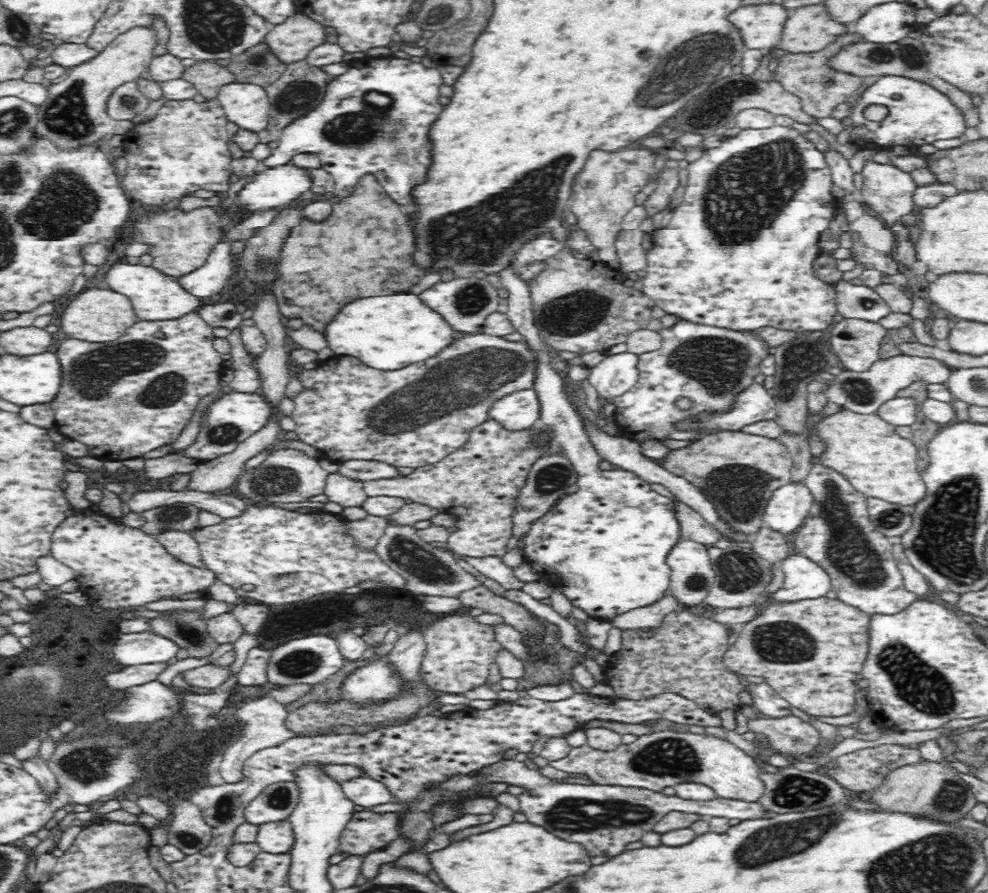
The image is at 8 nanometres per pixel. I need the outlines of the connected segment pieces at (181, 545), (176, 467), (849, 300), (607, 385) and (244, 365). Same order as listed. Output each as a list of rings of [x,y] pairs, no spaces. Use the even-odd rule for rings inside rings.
[[[164,529],[158,531],[155,537],[180,561],[192,563],[192,565],[198,567],[205,567],[199,557],[199,548],[188,531]]]
[[[168,453],[162,457],[143,460],[145,475],[152,480],[166,478],[173,474],[189,474],[203,462],[202,459],[190,458],[184,454]]]
[[[840,280],[832,284],[836,293],[837,312],[844,318],[881,322],[891,313],[887,302],[866,285],[854,285]]]
[[[626,351],[614,355],[607,354],[606,358],[604,358],[598,366],[588,369],[587,379],[590,382],[590,385],[596,389],[602,403],[605,400],[612,402],[617,397],[623,396],[626,392],[629,392],[636,386],[640,377],[638,363],[639,355]]]
[[[238,325],[227,336],[231,345],[230,361],[235,371],[233,380],[228,382],[227,388],[233,391],[232,393],[254,394],[261,388],[261,378],[257,369],[254,368],[256,357],[246,350],[240,334],[242,334],[242,326]]]

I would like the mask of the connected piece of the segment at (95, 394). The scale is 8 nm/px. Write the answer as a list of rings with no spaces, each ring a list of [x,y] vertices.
[[[198,312],[186,314],[185,317],[178,318],[178,320],[170,321],[138,321],[128,329],[126,334],[123,334],[118,340],[113,340],[114,344],[102,342],[82,342],[76,338],[68,338],[64,340],[58,350],[53,350],[60,360],[63,371],[63,382],[61,390],[58,392],[57,398],[49,404],[50,409],[54,411],[55,427],[58,432],[62,433],[65,437],[72,440],[77,440],[82,444],[89,447],[89,456],[99,458],[105,462],[107,461],[123,461],[129,458],[138,458],[150,450],[168,446],[168,444],[176,443],[176,440],[183,434],[188,424],[192,423],[192,416],[194,410],[198,408],[198,404],[202,402],[202,398],[214,394],[222,382],[222,373],[225,371],[222,363],[222,354],[214,349],[214,335],[212,327],[204,322],[204,319]]]

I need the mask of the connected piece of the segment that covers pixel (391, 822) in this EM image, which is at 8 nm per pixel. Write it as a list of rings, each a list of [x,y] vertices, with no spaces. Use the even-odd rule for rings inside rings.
[[[357,809],[341,832],[340,852],[350,856],[367,856],[377,852],[399,837],[396,812],[376,813]]]

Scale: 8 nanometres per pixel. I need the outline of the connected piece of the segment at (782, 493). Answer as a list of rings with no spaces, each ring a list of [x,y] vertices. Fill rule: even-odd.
[[[791,481],[775,490],[767,503],[762,516],[764,525],[788,534],[795,532],[806,520],[813,496],[803,481]]]

